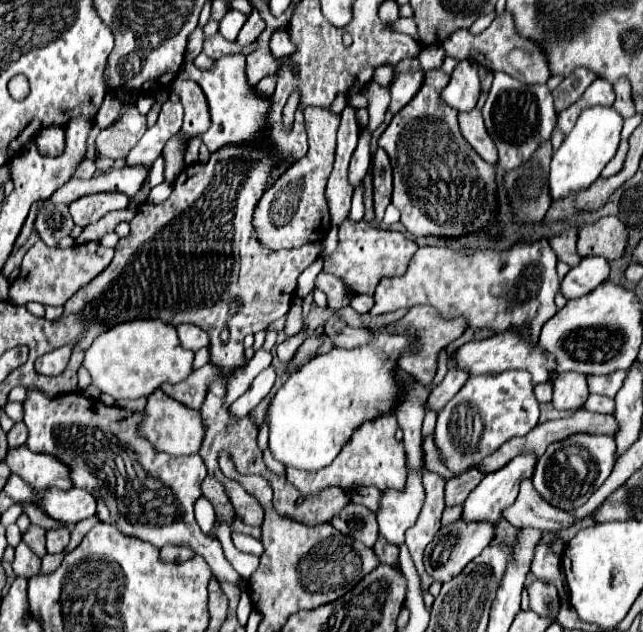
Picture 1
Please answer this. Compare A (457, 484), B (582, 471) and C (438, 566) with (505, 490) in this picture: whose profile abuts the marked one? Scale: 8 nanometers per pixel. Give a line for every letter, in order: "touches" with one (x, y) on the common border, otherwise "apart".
A: touches (473, 490)
B: touches (534, 467)
C: touches (478, 521)

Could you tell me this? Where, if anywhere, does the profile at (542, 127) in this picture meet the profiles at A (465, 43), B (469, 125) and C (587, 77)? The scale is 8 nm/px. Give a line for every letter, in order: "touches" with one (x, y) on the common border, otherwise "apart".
A: touches (518, 79)
B: touches (489, 134)
C: touches (553, 103)

